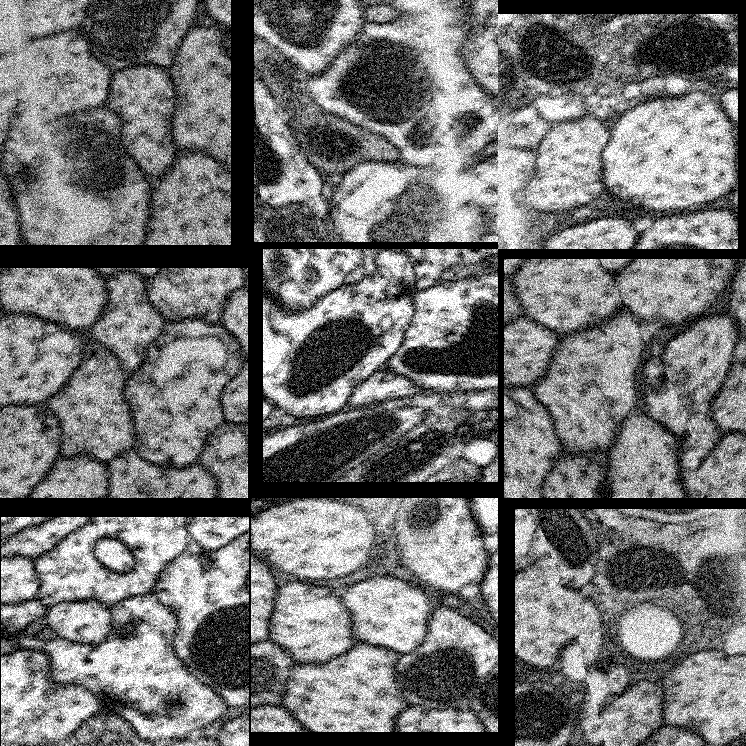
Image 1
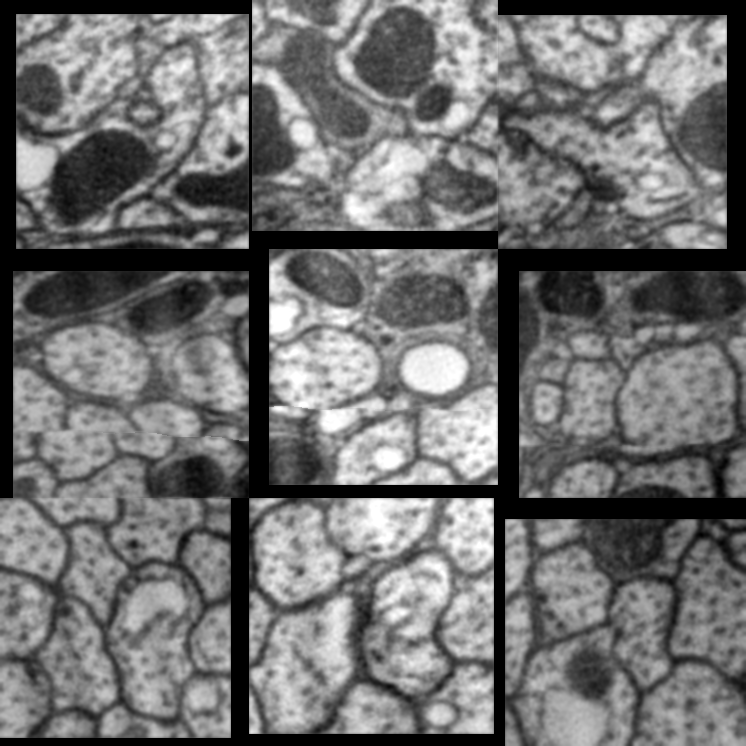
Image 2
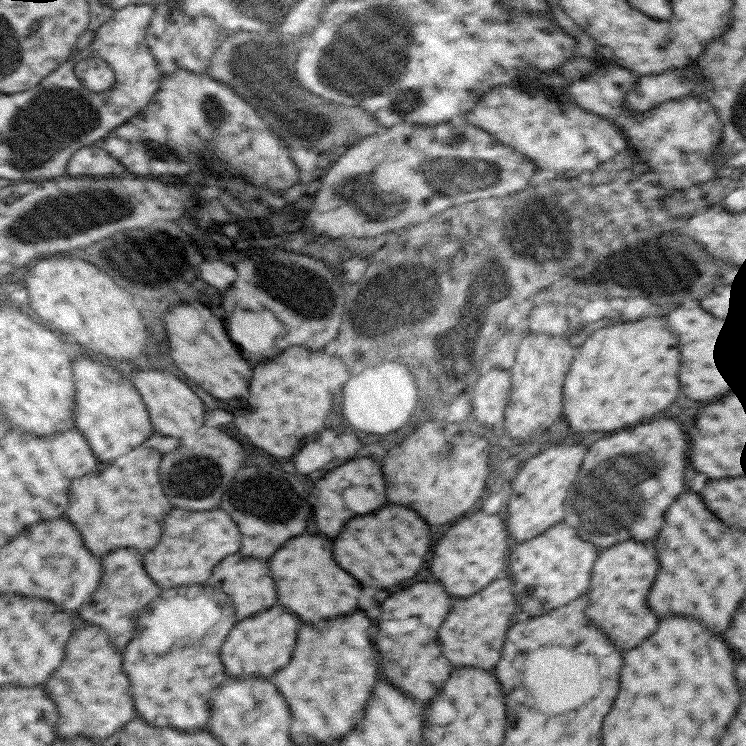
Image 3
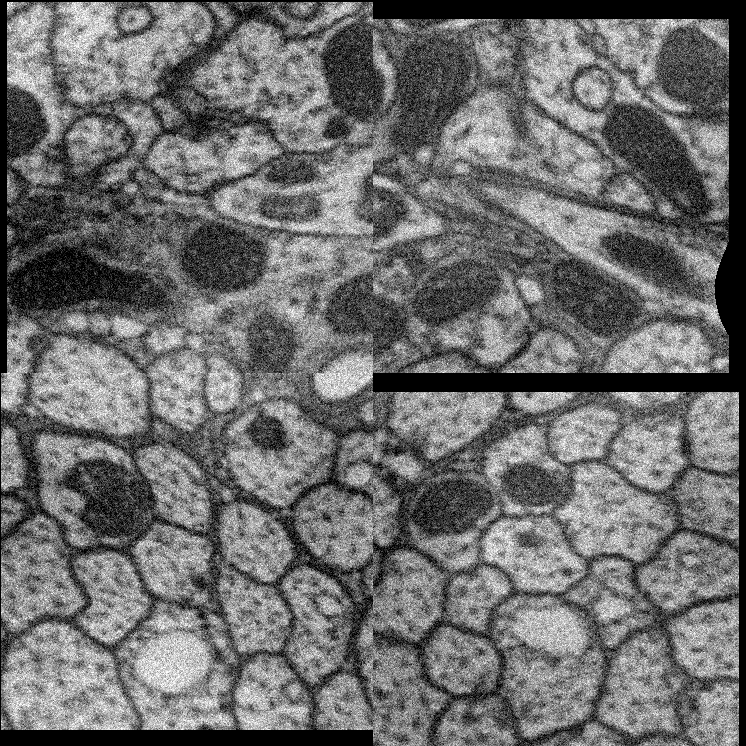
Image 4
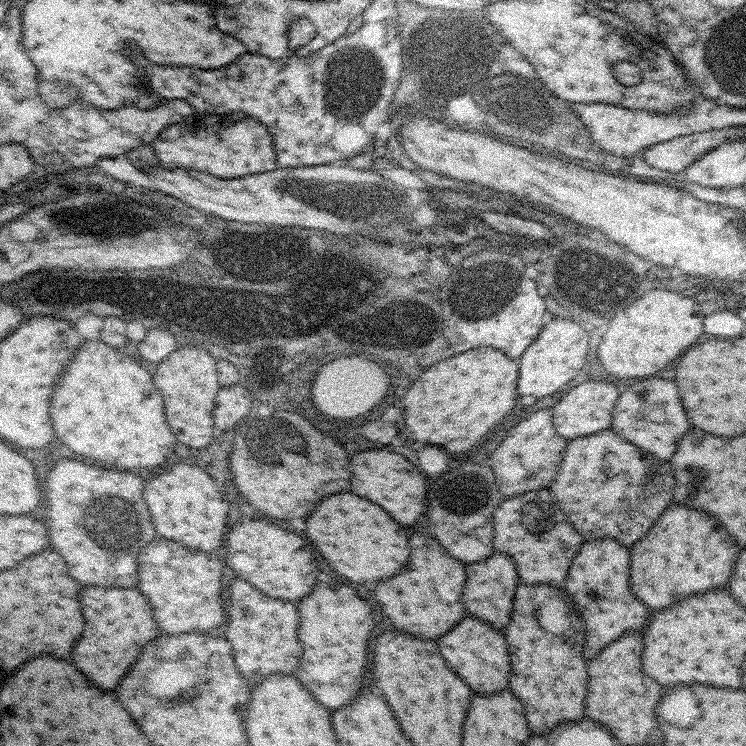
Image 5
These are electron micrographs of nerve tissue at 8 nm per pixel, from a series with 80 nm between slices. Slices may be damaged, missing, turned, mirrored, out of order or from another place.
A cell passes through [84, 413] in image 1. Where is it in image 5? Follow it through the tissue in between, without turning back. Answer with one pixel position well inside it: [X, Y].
[619, 693]

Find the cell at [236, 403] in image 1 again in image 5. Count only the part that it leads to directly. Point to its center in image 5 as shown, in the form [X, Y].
[479, 654]

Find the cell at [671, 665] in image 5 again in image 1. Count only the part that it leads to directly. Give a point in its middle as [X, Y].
[17, 360]

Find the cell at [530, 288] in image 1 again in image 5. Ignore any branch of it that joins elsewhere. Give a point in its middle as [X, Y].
[424, 602]

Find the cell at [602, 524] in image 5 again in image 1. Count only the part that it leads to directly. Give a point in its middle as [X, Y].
[350, 699]

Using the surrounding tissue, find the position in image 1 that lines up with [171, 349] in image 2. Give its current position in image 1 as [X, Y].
[398, 514]

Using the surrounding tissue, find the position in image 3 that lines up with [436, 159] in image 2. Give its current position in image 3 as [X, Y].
[421, 147]

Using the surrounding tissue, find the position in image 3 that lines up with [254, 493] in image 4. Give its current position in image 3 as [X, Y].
[462, 513]

